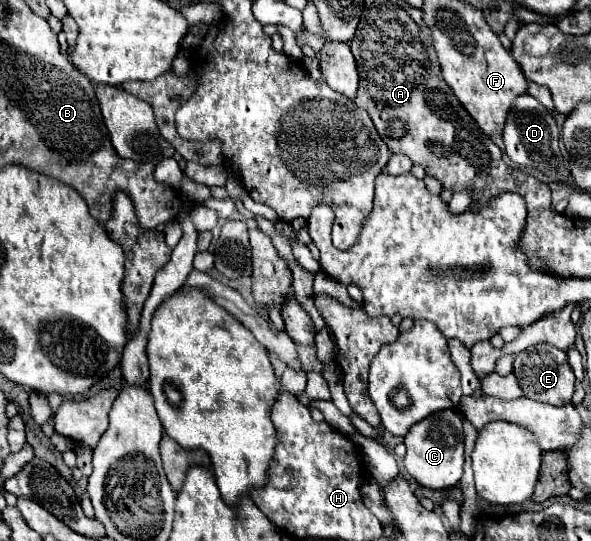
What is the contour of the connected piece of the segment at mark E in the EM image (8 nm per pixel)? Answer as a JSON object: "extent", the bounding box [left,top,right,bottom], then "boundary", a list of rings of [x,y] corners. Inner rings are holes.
{"extent":[513,344,575,406],"boundary":[[[537,344],[537,346],[531,346],[523,352],[519,352],[513,362],[513,374],[517,376],[523,396],[527,396],[531,400],[563,406],[563,404],[569,404],[573,398],[575,374],[567,362],[567,354],[551,344]]]}

